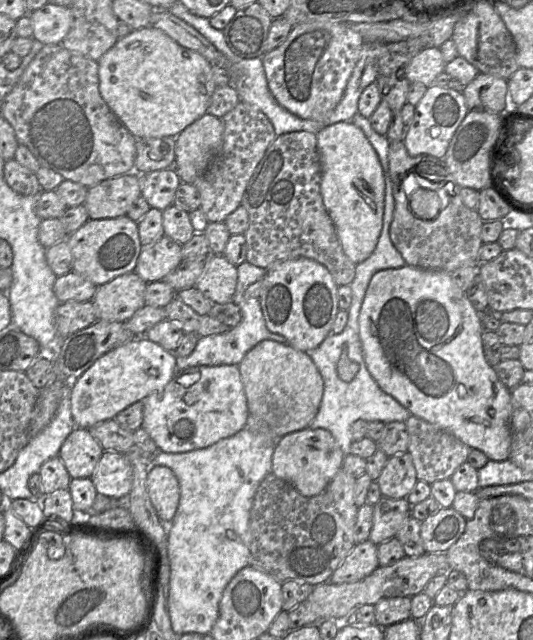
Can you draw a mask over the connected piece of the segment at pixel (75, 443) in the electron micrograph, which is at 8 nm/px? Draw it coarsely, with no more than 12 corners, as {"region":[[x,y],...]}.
{"region":[[74,428],[58,456],[71,478],[90,478],[103,447]]}

